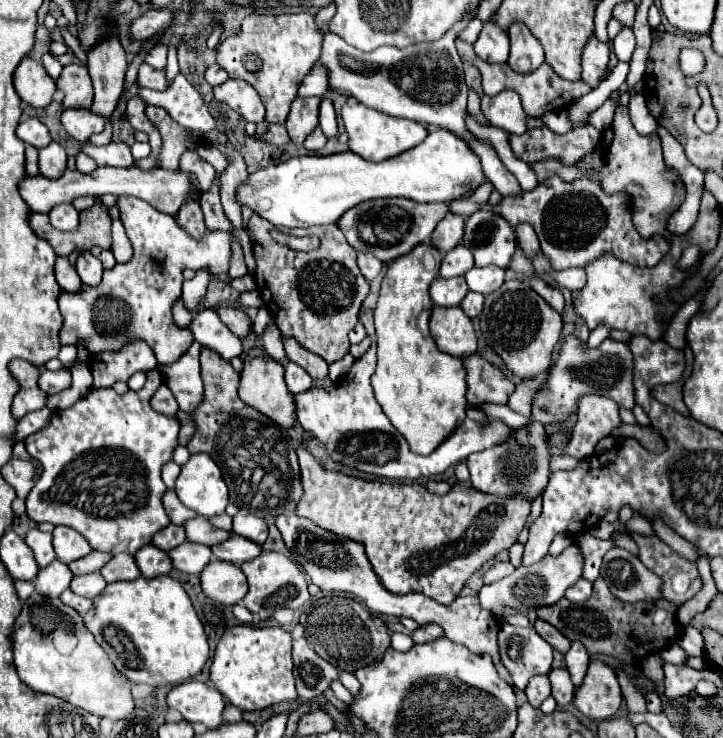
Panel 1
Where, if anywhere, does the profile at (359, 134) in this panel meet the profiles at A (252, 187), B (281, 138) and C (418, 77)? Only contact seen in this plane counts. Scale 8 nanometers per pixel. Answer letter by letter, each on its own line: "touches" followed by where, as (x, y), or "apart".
A: touches (388, 157)
B: apart
C: touches (387, 113)

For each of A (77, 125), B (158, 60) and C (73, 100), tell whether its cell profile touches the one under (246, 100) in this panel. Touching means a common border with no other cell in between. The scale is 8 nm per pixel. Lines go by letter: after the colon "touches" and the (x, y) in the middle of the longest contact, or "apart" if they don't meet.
A: apart
B: apart
C: apart

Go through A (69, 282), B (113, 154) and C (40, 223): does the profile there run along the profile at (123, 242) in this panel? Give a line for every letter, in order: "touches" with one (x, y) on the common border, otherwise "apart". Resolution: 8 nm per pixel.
A: apart
B: apart
C: touches (111, 235)

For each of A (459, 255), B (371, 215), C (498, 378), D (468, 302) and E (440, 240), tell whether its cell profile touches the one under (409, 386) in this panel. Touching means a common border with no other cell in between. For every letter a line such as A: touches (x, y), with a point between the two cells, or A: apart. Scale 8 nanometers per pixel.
A: touches (439, 266)
B: touches (408, 252)
C: touches (466, 383)
D: apart
E: touches (435, 248)

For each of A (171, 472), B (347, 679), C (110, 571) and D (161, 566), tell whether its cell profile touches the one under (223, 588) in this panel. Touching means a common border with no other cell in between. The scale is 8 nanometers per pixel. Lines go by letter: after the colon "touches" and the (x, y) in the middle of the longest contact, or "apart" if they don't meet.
A: apart
B: apart
C: apart
D: apart

